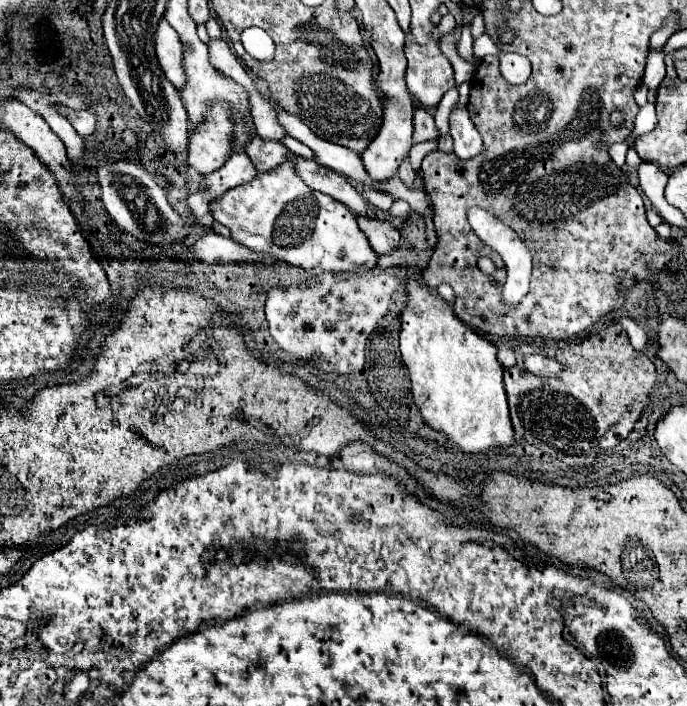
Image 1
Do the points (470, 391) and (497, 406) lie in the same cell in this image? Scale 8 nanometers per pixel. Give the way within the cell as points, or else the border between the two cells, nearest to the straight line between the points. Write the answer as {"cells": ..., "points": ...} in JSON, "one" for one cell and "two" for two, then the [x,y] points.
{"cells":"one","points":[[485,395]]}

